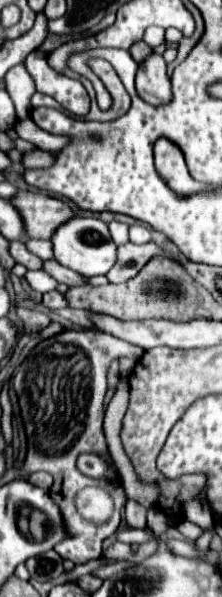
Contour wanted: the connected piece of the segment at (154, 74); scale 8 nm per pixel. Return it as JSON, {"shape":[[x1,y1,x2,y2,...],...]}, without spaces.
{"shape":[[152,53,138,67,135,87,138,95,150,105,166,105,172,101,172,83,166,75,166,61,162,55]]}

